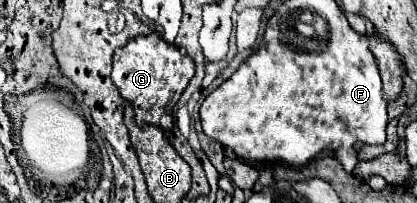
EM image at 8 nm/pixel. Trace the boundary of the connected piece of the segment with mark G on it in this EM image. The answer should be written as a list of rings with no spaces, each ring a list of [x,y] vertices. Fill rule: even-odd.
[[[159,33],[133,37],[123,49],[117,49],[113,55],[111,79],[119,89],[121,97],[133,105],[137,123],[151,123],[165,131],[175,127],[173,105],[179,101],[181,93],[189,85],[189,79],[195,73],[195,63],[189,55],[181,53],[177,45],[163,41]]]

